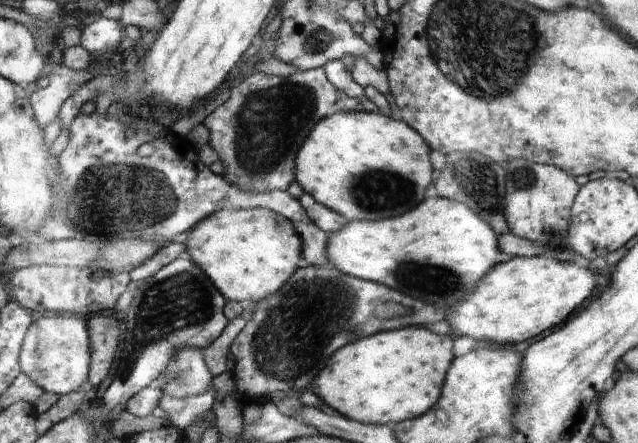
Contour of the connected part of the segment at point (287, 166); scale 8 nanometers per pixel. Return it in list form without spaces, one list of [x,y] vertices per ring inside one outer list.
[[[324,67],[304,71],[297,70],[287,77],[255,73],[250,77],[245,78],[244,81],[234,86],[230,98],[217,109],[213,109],[213,112],[211,112],[210,115],[207,115],[206,119],[202,122],[208,128],[211,135],[209,144],[212,146],[212,149],[216,151],[219,157],[217,171],[220,175],[224,175],[231,184],[234,184],[236,187],[247,192],[265,192],[274,190],[286,191],[288,185],[294,181],[294,166],[296,165],[297,154],[302,145],[304,145],[312,131],[316,129],[318,122],[322,122],[324,119],[328,118],[329,115],[336,112],[337,101],[338,93],[336,93],[336,89],[334,89],[334,84],[328,81],[328,75]]]

